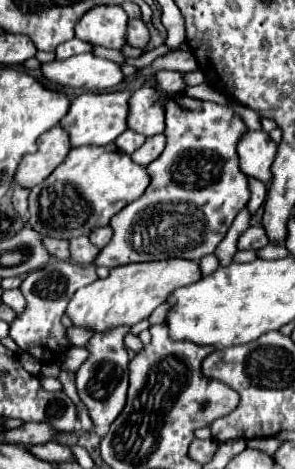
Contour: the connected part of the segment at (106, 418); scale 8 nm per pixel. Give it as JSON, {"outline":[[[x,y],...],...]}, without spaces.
{"outline":[[[117,327],[111,329],[111,333],[95,333],[89,343],[85,345],[85,349],[89,351],[89,357],[83,361],[83,365],[75,371],[75,387],[77,387],[77,395],[79,399],[85,403],[89,417],[95,423],[97,431],[107,431],[109,425],[117,419],[117,415],[121,413],[125,399],[127,399],[127,387],[129,387],[129,357],[127,357],[127,349],[125,349],[125,335],[129,333],[129,327]]]}

